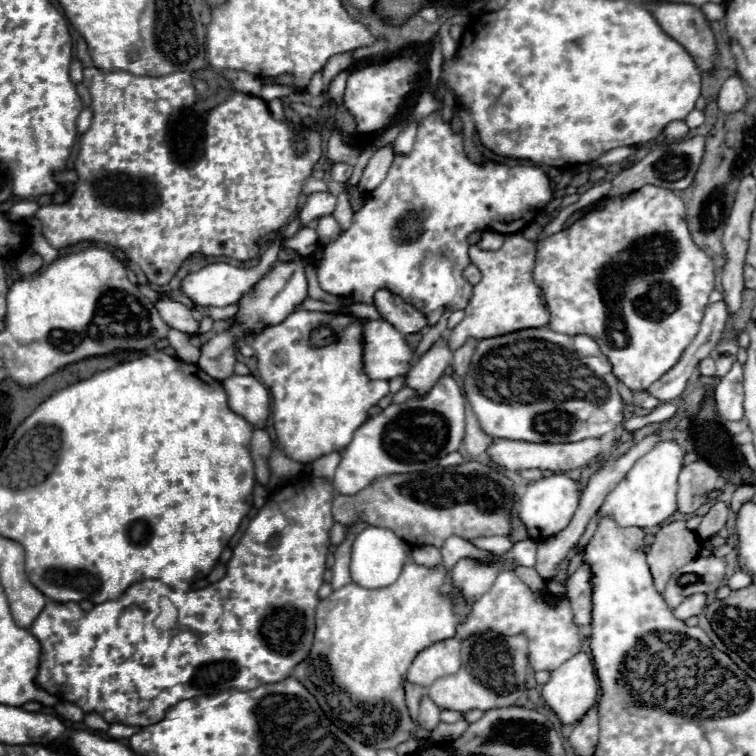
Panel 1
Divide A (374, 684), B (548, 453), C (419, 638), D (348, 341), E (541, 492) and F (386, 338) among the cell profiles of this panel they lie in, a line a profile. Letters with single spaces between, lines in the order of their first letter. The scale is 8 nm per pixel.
A C
B
D
E
F

